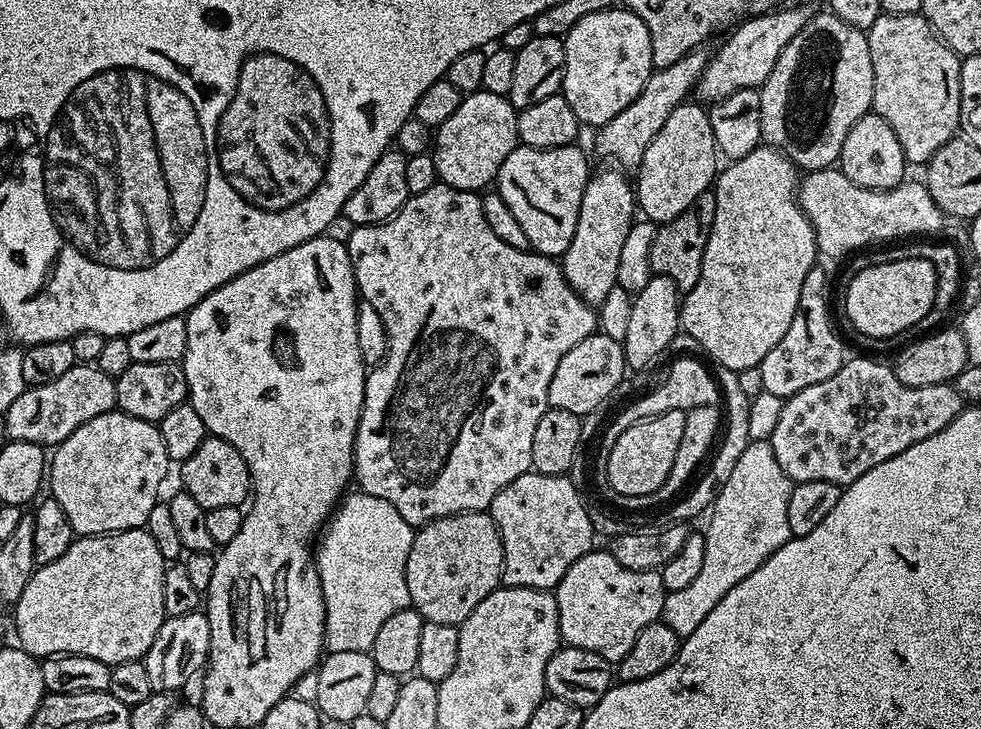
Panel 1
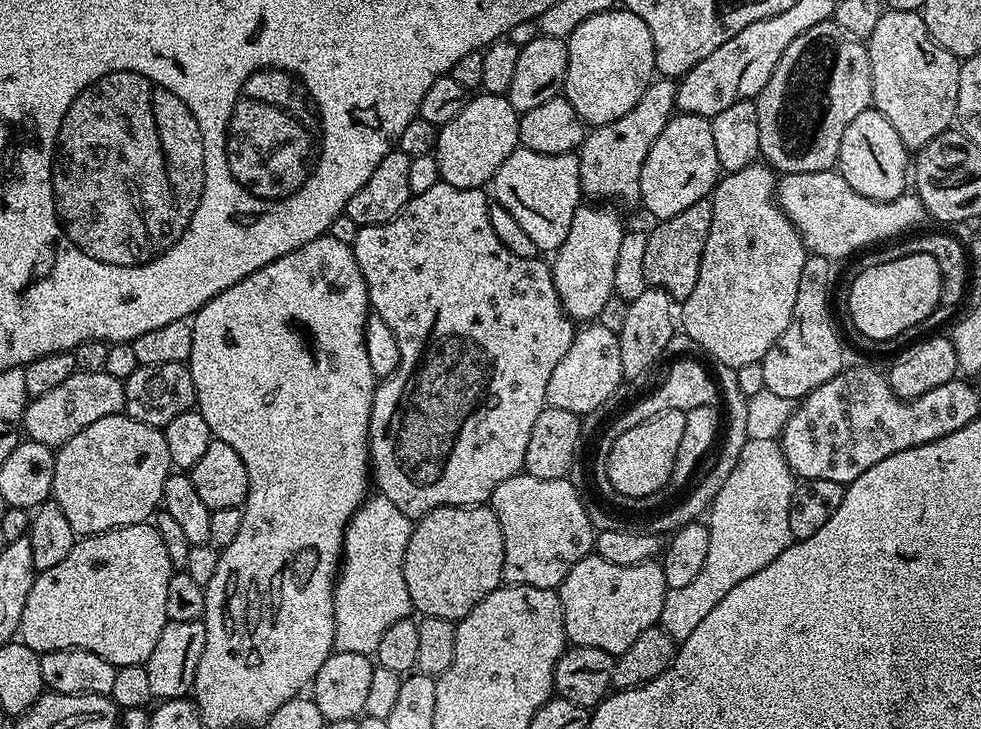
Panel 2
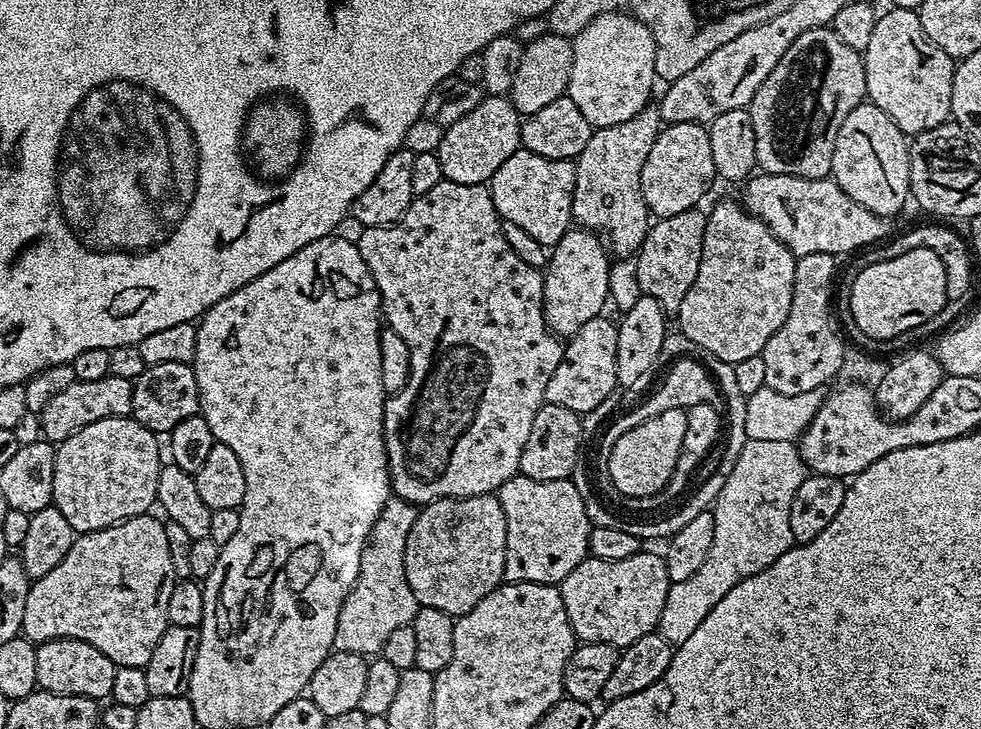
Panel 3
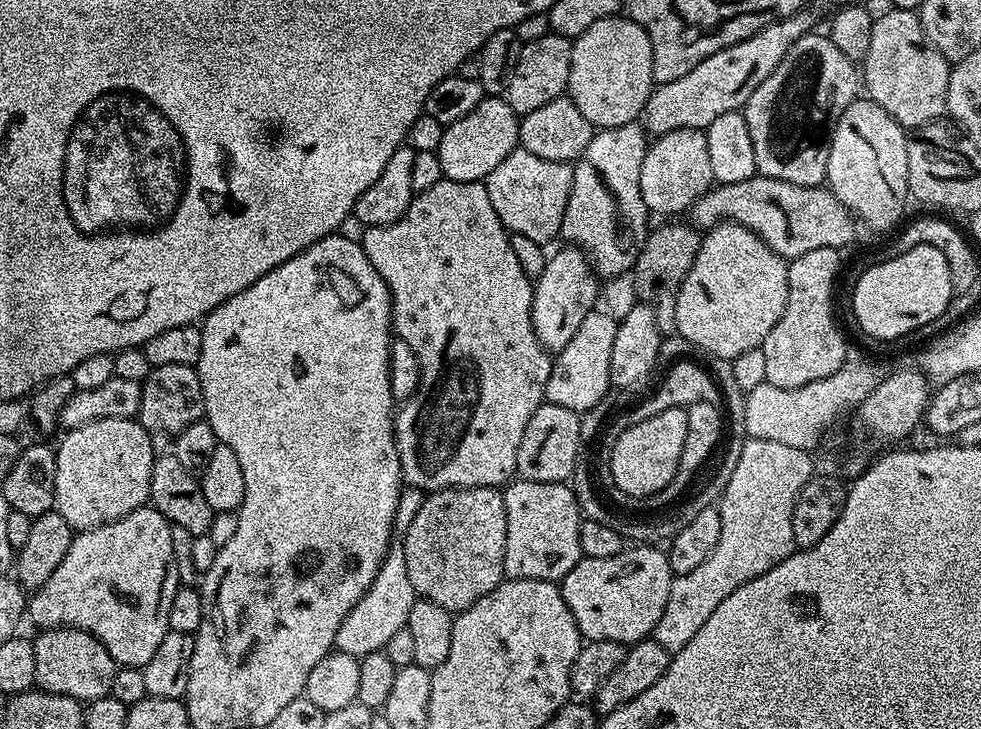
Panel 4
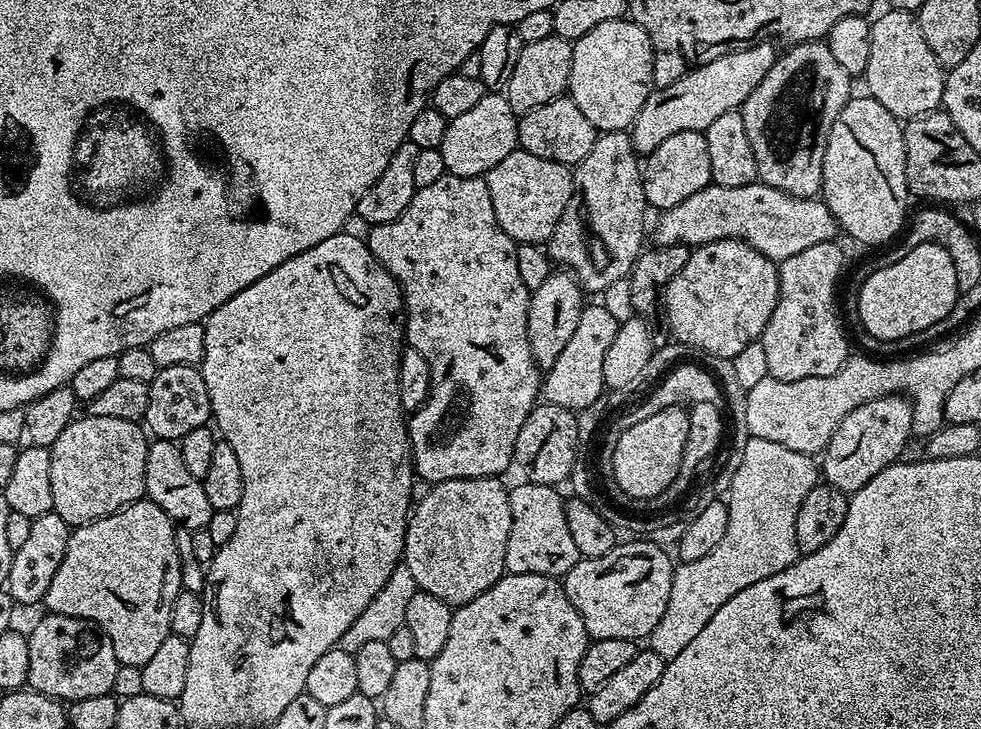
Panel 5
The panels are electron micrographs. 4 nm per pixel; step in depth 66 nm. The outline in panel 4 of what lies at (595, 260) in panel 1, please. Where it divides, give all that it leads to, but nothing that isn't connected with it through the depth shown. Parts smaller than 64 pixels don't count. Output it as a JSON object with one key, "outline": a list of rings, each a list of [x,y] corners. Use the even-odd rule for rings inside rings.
{"outline":[[[560,246],[556,253],[551,253],[542,274],[535,277],[532,289],[532,325],[541,346],[552,354],[562,351],[566,342],[574,338],[586,314],[597,307],[601,292],[601,281],[581,248]]]}

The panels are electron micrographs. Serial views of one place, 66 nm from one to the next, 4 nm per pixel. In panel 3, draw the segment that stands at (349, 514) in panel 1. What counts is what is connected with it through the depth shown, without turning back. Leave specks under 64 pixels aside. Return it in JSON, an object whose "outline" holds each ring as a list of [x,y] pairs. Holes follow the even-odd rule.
{"outline":[[[389,498],[384,503],[383,510],[378,514],[378,522],[374,522],[374,530],[370,534],[368,545],[364,547],[360,576],[356,579],[356,585],[352,587],[352,592],[338,614],[338,626],[332,643],[335,651],[358,654],[365,658],[375,657],[383,649],[386,638],[391,632],[412,623],[420,603],[410,590],[410,582],[406,582],[404,559],[406,558],[406,538],[410,538],[410,526],[414,526],[417,511],[417,505],[407,504],[405,500]]]}

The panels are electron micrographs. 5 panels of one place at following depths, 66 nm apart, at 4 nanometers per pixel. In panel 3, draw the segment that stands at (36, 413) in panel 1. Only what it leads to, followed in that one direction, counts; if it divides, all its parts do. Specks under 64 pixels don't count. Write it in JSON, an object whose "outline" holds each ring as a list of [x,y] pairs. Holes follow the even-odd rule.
{"outline":[[[111,374],[98,378],[94,382],[74,381],[66,390],[56,395],[47,406],[38,413],[43,439],[59,445],[73,432],[90,426],[90,422],[102,422],[102,418],[122,418],[132,415],[134,406],[133,381],[118,378]]]}

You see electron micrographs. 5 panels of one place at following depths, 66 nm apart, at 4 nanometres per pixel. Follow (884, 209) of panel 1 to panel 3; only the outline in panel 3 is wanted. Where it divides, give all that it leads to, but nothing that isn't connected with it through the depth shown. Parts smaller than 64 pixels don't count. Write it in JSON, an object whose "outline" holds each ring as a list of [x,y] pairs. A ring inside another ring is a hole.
{"outline":[[[756,174],[743,185],[742,203],[753,216],[767,226],[797,258],[806,254],[830,254],[837,258],[847,257],[857,250],[876,246],[889,235],[889,221],[885,217],[866,210],[866,206],[858,206],[842,186],[838,186],[831,178],[798,178],[786,174]]]}

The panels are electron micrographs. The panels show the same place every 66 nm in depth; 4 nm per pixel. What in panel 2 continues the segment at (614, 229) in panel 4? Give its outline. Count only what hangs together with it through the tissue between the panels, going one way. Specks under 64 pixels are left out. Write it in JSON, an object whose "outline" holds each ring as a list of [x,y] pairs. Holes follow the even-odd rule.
{"outline":[[[656,78],[638,98],[630,114],[622,114],[609,124],[595,125],[585,135],[578,149],[580,157],[580,190],[585,197],[596,202],[621,200],[624,204],[636,204],[640,198],[640,179],[646,154],[654,146],[654,138],[662,134],[666,122],[672,119],[676,107],[677,81],[672,78]]]}

